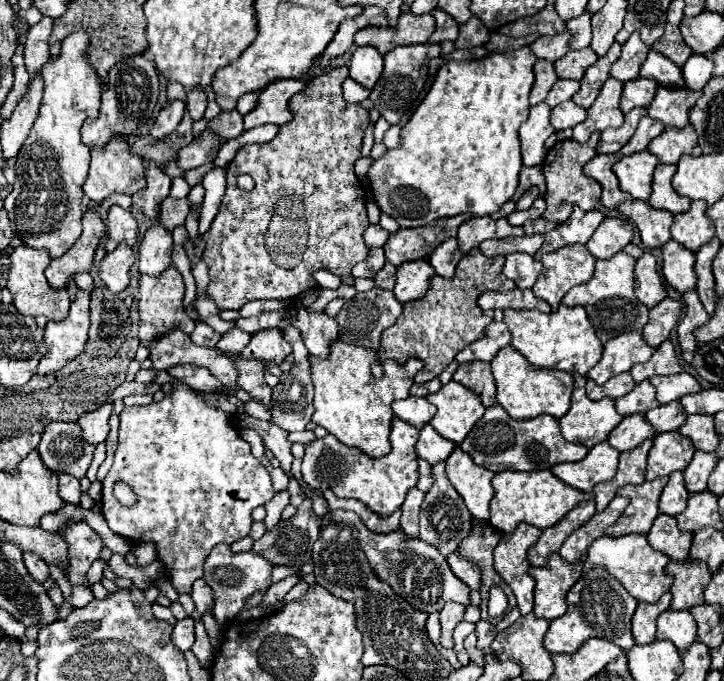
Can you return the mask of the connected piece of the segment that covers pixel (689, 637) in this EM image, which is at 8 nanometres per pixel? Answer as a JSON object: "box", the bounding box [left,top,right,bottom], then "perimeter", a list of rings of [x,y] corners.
{"box":[657,610,697,652],"perimeter":[[[665,610],[657,618],[657,638],[669,640],[679,652],[697,638],[697,624],[689,610]]]}

